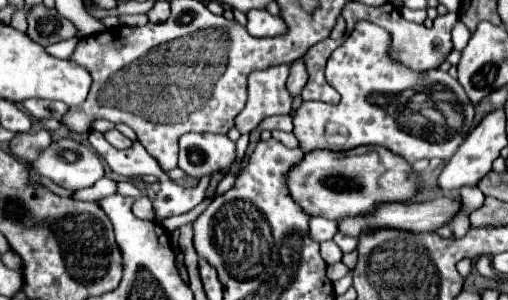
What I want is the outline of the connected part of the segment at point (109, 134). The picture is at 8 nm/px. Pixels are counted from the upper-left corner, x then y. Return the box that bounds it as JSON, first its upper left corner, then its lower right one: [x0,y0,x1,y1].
[103,129,131,149]

